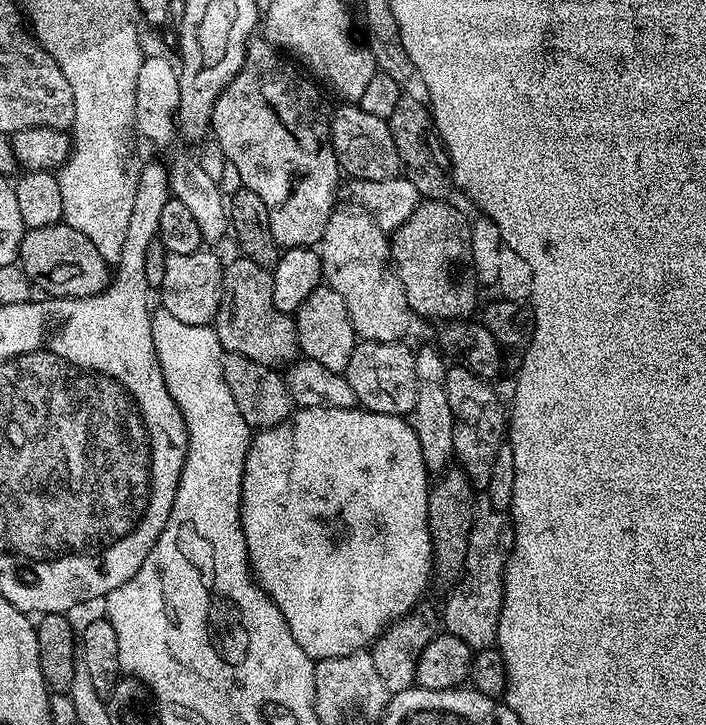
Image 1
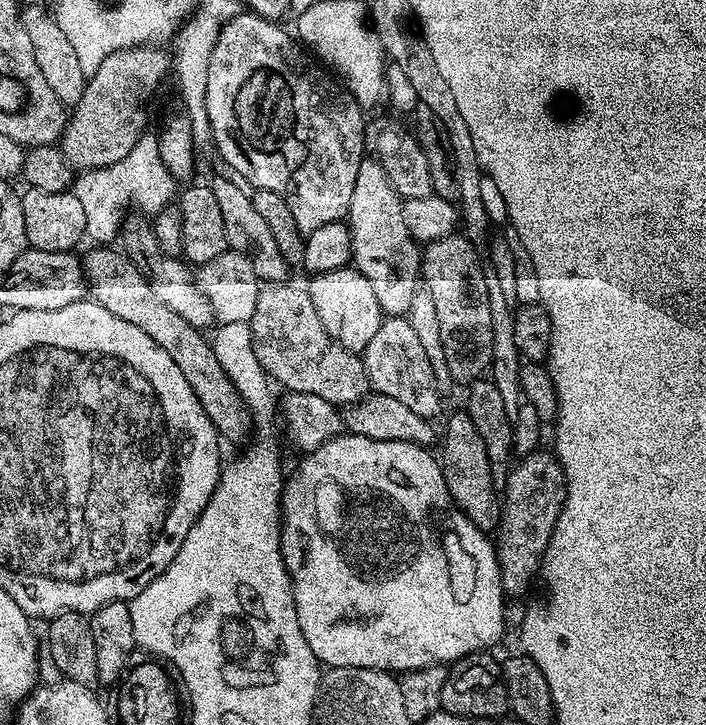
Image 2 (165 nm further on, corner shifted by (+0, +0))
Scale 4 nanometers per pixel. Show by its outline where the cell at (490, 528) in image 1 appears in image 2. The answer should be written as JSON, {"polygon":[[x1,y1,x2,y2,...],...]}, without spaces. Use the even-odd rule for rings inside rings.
{"polygon":[[534,451,523,457,509,471,508,480,502,486,502,507,498,525,500,537,495,537,494,540,505,597,522,595,527,590,532,575,535,572,537,575,563,505,564,472,551,451]]}

